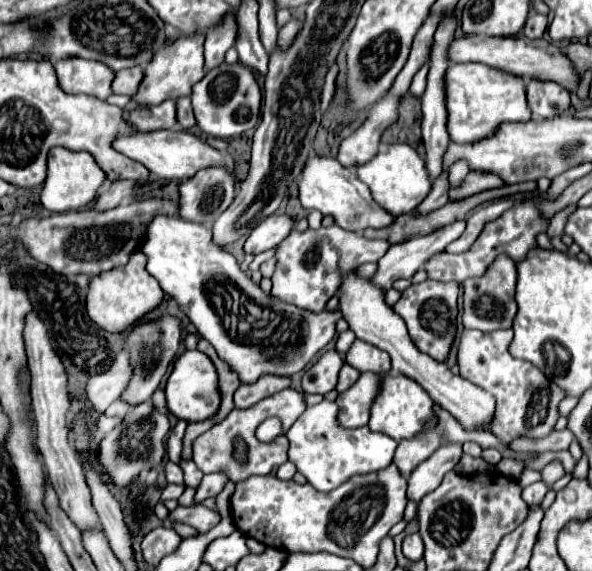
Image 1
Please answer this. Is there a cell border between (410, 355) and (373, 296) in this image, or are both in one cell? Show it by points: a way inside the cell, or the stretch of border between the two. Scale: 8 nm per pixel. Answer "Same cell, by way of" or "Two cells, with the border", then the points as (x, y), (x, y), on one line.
Same cell, by way of (385, 324)

